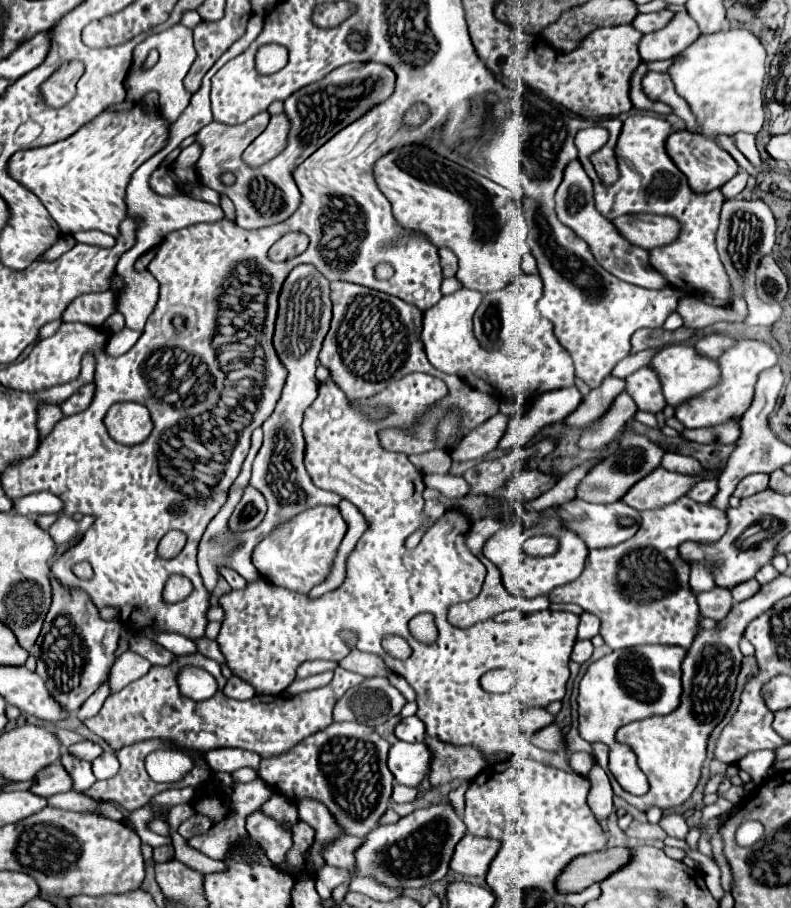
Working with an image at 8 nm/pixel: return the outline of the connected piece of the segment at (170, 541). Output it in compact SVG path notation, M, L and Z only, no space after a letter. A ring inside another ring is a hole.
M177 530L167 532L167 534L163 536L163 540L159 542L159 556L163 556L163 558L173 558L175 554L179 554L179 552L183 550L185 540L187 540L187 538L185 538L183 532L177 532Z

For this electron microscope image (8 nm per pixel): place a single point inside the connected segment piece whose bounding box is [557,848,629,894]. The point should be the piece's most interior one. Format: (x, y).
(594, 867)

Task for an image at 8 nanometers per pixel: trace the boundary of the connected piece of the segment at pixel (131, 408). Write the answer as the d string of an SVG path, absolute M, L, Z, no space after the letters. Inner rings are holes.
M137 402L113 404L105 414L105 426L109 436L119 444L139 444L153 430L149 410Z

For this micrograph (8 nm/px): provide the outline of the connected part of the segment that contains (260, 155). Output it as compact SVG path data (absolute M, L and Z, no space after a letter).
M285 114L273 116L267 124L267 128L247 146L243 152L243 160L249 166L259 166L273 156L277 156L285 148L285 136L289 130L289 120Z

